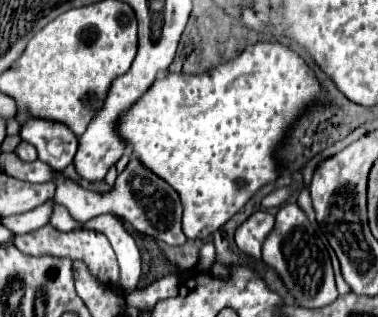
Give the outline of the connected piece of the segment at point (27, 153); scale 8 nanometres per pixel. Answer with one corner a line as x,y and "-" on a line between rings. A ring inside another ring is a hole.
20,142
18,148
16,148
16,154
18,154
22,160
26,160
26,162
32,162
32,160
38,158
38,156
36,156
36,148
34,148
32,144
28,144
28,142

